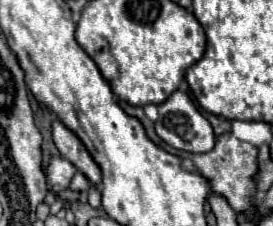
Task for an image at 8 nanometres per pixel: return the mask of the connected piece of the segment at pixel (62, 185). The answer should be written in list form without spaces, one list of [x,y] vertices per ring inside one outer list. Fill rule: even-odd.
[[[52,156],[48,166],[44,166],[44,174],[46,174],[46,180],[48,180],[50,192],[54,192],[54,194],[64,192],[70,184],[74,172],[76,172],[76,168],[74,168],[72,162],[68,162],[62,156]]]

